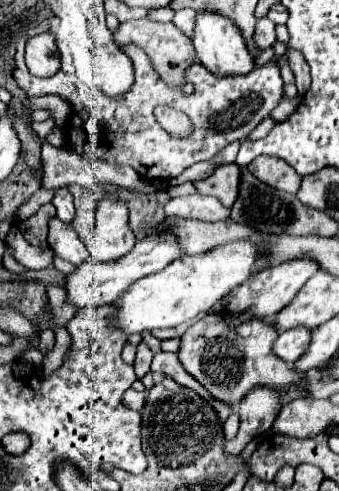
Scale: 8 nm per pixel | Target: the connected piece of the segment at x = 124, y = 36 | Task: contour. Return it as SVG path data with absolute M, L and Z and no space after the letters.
M150 18L120 22L118 30L114 32L114 40L116 40L116 44L120 48L126 46L126 44L130 44L130 42L136 44L136 46L140 46L150 56L156 72L162 74L162 80L166 80L168 84L182 84L182 90L186 94L190 94L192 84L184 82L184 70L194 62L194 46L192 46L192 40L186 38L172 22L162 24L162 22L154 22Z

